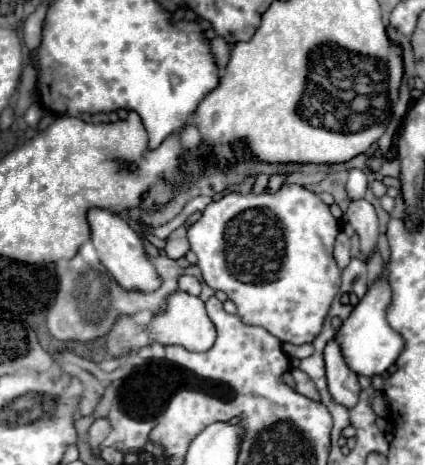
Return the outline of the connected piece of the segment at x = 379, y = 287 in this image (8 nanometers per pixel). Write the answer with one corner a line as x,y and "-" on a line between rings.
383,274
369,286
367,294
353,308
351,316
337,330
337,342
341,344
343,356
349,368
357,374
385,374
387,368
395,364
395,358
399,358
399,354
403,352
403,338
399,338
399,334
395,334
395,330
387,326
387,306
391,306
391,284

